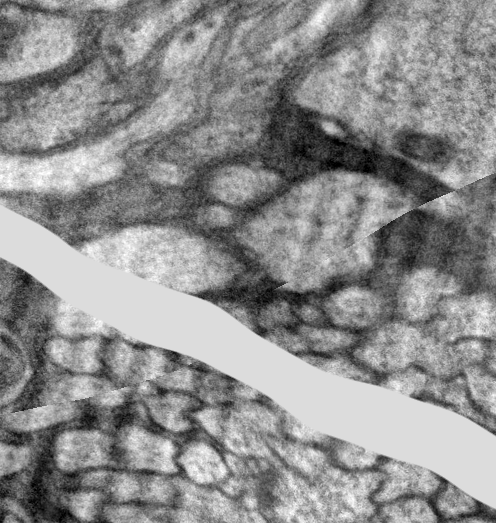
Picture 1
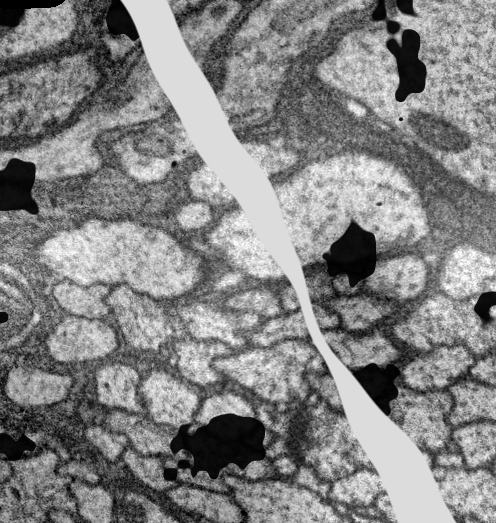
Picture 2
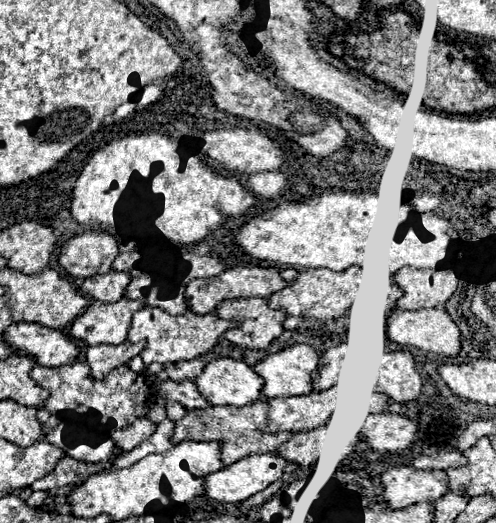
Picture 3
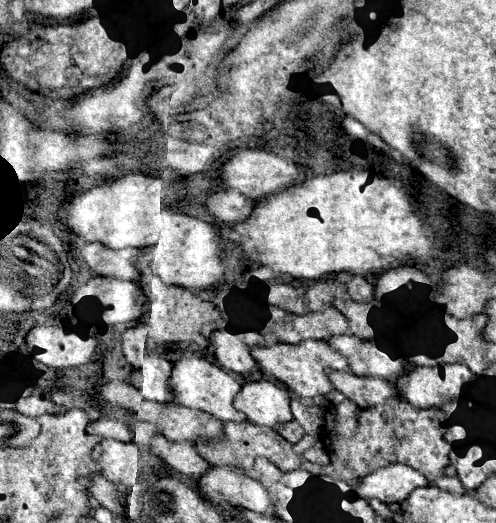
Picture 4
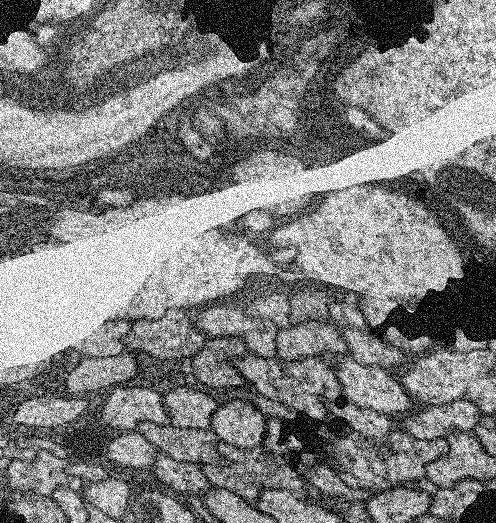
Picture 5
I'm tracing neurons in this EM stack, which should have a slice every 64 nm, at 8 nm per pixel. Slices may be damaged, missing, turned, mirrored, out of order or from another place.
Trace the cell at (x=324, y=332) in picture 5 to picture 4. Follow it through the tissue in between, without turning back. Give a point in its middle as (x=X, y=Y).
(x=319, y=325)

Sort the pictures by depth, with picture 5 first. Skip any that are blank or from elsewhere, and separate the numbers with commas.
5, 3, 1, 2, 4

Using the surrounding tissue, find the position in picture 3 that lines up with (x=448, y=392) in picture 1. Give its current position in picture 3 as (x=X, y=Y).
(x=1, y=346)

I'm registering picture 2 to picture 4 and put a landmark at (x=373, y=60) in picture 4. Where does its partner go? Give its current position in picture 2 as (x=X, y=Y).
(x=370, y=38)

